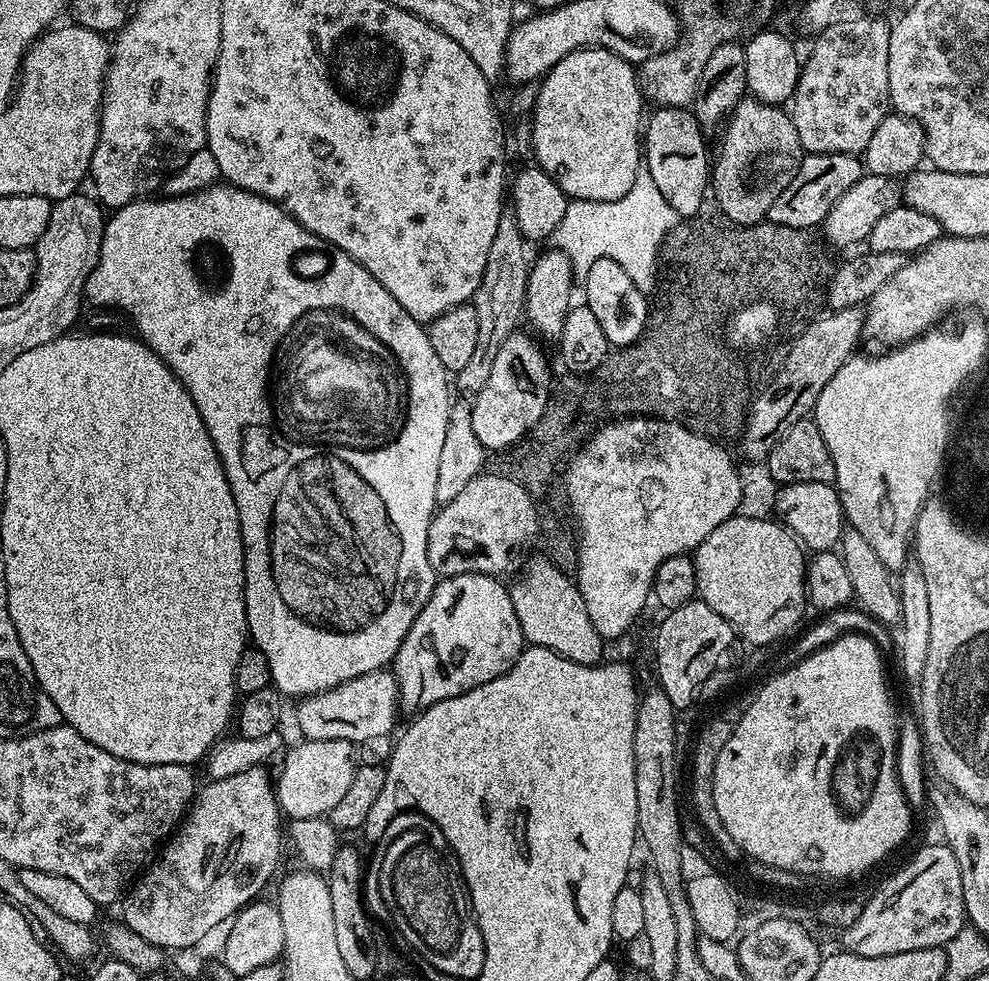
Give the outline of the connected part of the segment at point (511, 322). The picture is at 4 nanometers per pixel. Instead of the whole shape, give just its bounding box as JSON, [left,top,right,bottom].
[454,214,530,394]

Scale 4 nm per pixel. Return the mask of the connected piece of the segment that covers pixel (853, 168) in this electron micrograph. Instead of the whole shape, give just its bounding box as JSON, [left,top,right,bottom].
[767,155,866,229]

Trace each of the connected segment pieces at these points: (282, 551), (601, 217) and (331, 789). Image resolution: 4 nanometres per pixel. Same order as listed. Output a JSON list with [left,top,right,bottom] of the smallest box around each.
[[92,182,450,698],[550,166,678,294],[274,739,356,820]]

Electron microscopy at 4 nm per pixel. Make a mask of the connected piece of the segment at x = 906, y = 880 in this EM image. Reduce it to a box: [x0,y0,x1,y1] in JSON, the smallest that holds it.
[843,842,966,958]

